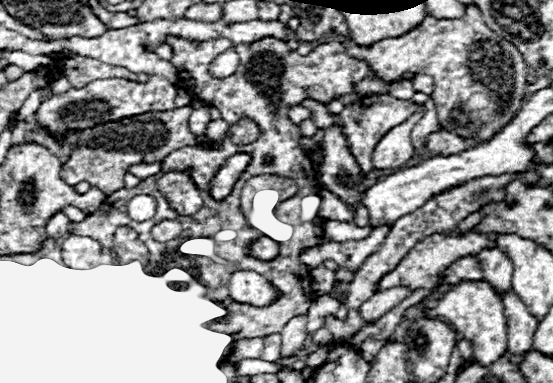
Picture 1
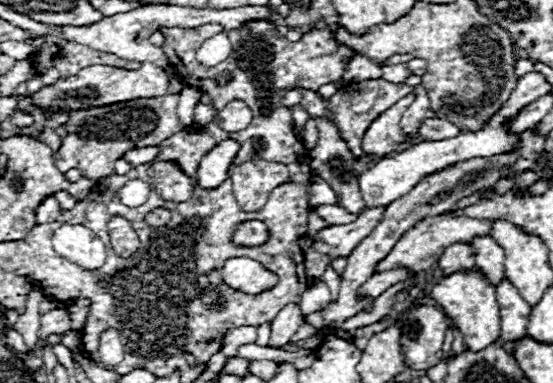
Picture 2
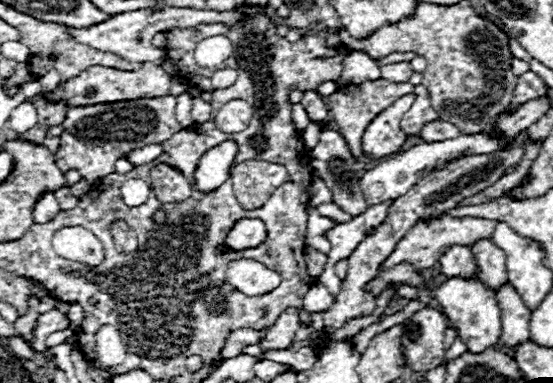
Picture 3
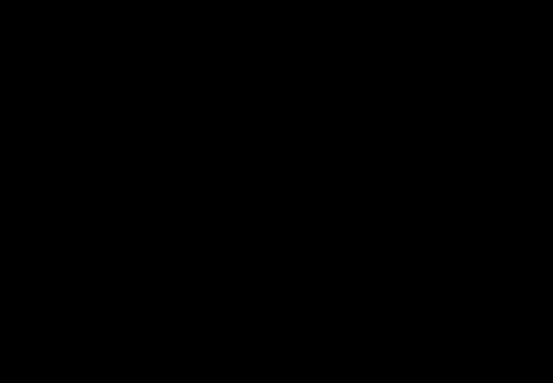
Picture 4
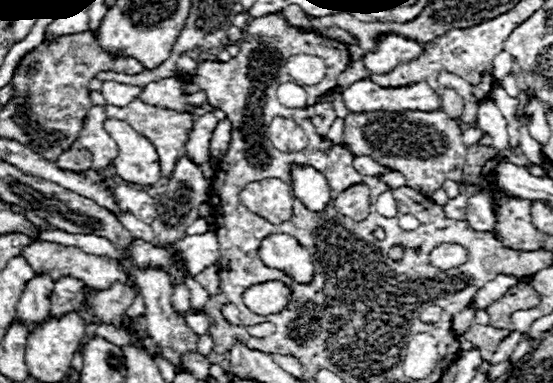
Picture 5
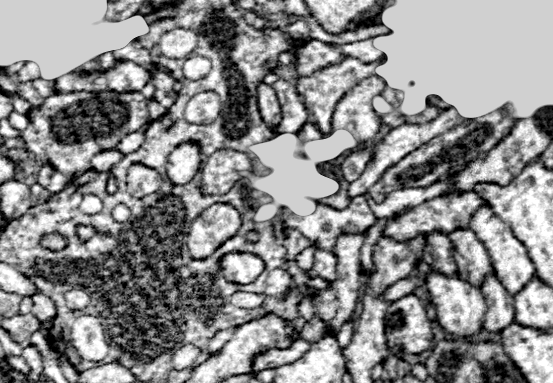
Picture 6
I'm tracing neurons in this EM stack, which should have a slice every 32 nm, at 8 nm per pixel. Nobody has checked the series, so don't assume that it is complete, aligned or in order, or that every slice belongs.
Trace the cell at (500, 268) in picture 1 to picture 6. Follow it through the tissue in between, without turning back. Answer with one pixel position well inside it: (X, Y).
(474, 264)

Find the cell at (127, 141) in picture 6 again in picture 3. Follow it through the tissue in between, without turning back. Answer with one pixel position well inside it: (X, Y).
(150, 153)

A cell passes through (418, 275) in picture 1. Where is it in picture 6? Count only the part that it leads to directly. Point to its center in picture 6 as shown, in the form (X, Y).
(449, 212)

